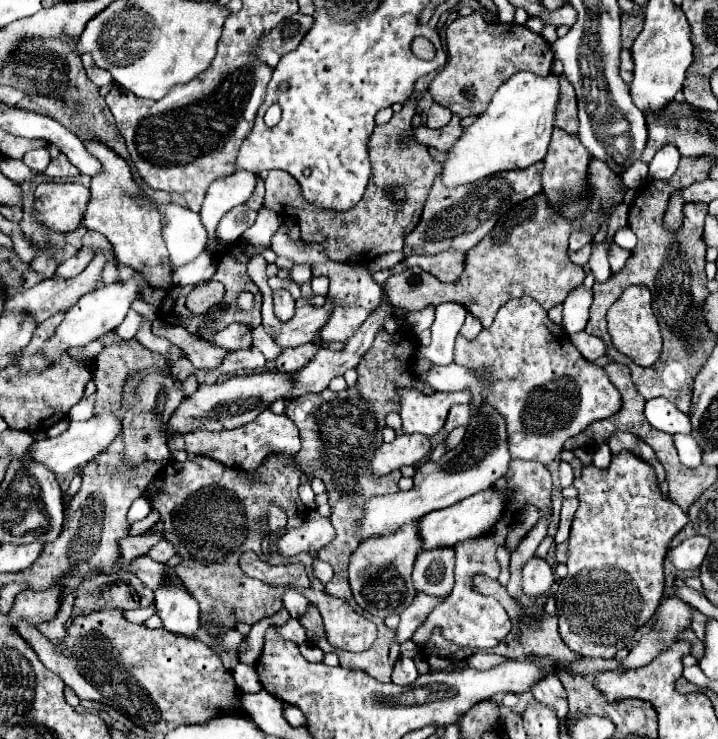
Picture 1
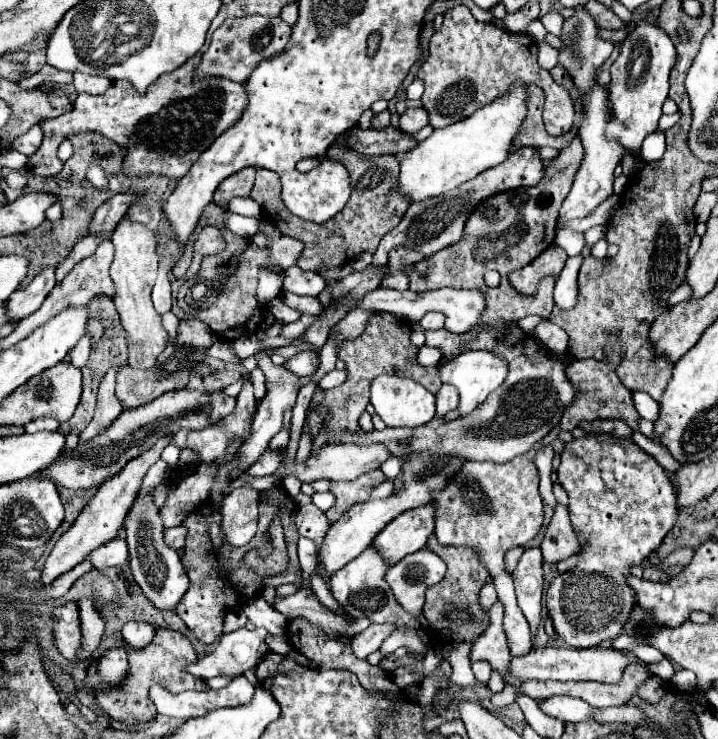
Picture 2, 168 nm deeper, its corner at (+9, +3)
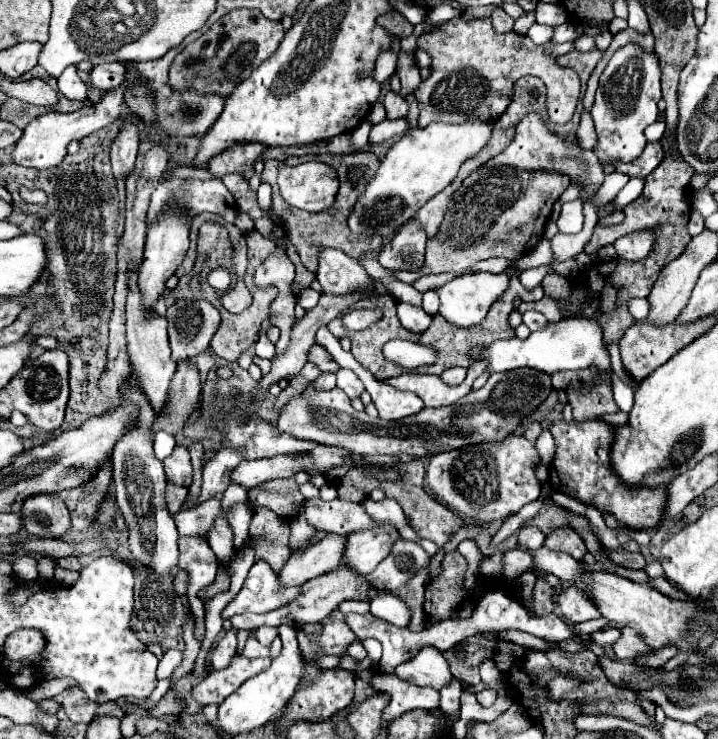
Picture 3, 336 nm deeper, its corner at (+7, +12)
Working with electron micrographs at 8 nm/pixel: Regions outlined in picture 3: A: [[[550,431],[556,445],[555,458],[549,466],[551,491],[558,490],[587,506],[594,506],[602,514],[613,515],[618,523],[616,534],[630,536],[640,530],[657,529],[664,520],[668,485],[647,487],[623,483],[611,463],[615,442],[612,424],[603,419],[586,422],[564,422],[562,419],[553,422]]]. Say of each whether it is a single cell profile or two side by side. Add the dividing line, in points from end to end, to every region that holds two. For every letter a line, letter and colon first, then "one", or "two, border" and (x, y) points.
A: one

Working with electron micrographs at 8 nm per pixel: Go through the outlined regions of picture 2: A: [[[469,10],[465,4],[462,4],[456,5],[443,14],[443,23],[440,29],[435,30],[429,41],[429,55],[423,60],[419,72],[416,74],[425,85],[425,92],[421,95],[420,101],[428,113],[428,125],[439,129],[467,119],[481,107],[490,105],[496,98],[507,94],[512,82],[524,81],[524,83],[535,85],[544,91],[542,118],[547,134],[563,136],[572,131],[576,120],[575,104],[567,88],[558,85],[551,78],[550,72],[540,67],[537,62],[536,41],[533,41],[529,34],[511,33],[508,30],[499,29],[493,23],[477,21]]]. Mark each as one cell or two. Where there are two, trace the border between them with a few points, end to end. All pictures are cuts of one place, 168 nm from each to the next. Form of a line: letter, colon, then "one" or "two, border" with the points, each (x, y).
A: one

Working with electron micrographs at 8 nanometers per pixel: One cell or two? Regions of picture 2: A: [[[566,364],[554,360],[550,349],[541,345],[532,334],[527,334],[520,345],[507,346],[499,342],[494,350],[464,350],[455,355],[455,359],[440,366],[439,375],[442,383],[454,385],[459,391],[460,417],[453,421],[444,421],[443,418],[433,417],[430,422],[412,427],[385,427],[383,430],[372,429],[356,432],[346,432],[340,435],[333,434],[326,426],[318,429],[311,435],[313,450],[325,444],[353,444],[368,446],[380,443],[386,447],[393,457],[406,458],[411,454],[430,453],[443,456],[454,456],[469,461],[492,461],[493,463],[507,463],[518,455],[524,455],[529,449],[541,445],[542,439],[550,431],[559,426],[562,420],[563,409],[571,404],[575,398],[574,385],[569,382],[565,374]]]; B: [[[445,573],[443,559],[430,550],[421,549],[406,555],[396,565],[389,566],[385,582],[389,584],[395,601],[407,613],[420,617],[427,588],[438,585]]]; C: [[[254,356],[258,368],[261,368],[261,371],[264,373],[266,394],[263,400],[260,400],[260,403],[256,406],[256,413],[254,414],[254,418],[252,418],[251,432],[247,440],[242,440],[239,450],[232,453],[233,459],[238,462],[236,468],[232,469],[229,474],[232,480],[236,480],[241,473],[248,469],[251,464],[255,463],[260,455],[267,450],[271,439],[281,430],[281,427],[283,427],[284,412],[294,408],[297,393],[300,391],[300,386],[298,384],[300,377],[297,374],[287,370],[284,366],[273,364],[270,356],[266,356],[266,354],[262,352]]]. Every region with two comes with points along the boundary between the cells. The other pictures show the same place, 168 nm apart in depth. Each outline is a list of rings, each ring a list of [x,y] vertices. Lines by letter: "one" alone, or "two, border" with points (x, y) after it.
A: two, border (493, 350), (507, 362), (507, 374), (502, 383), (482, 402), (460, 416)
B: one
C: one

